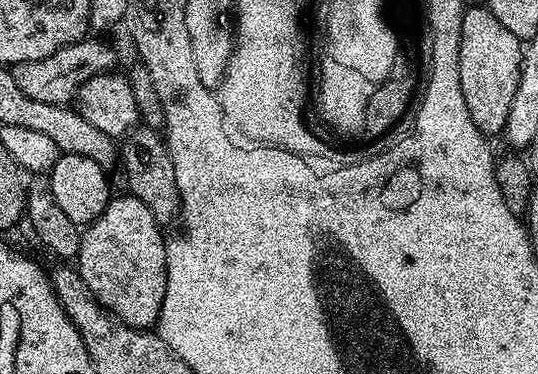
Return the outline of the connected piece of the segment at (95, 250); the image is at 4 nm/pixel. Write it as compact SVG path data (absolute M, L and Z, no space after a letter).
M130 194L116 195L92 224L82 229L79 238L77 271L83 285L90 290L95 301L107 309L115 319L131 328L150 329L159 319L167 289L167 244L164 229L155 221L149 206Z

